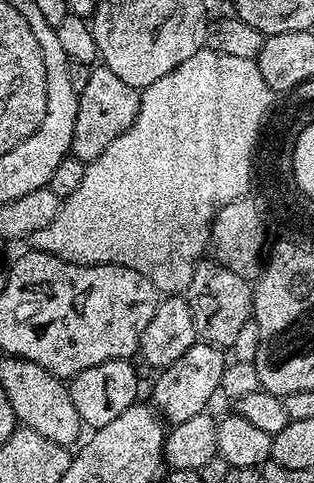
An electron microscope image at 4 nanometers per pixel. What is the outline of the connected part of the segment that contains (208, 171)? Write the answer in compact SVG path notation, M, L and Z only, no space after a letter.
M207 47L192 54L192 58L188 58L188 62L180 62L180 66L176 66L176 70L164 74L164 78L152 82L152 86L144 89L138 101L138 113L132 126L128 130L124 130L124 134L116 137L95 160L87 163L86 173L80 181L80 186L76 186L76 190L72 190L72 194L63 199L56 218L52 218L52 222L48 226L44 226L44 230L36 230L36 234L28 237L29 247L35 252L47 252L73 264L128 266L132 270L144 274L144 278L148 278L148 282L152 282L152 286L156 286L156 290L160 294L185 294L192 282L192 274L198 269L198 265L203 259L202 251L207 251L210 223L214 221L214 216L221 208L228 206L228 202L243 199L249 193L246 191L250 188L250 171L256 168L254 146L258 142L258 128L266 116L266 111L270 108L270 99L272 98L264 82L264 74L260 74L258 69L257 59L231 58L228 54L216 54Z

